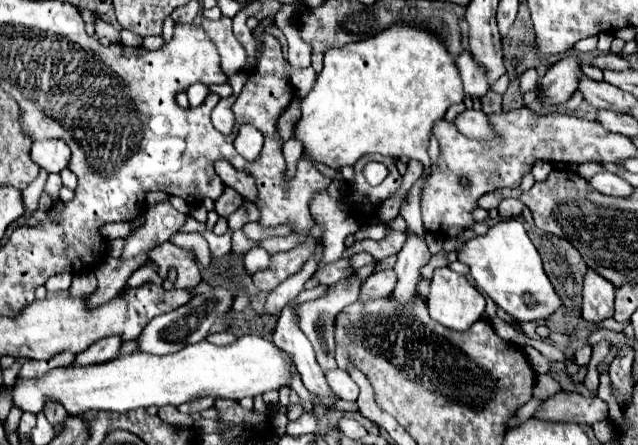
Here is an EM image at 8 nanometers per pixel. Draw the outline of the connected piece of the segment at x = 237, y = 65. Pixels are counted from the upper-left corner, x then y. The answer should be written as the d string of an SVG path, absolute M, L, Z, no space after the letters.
M202 17L202 29L208 35L208 39L216 45L220 53L220 65L226 77L232 77L234 73L242 71L246 65L246 53L240 41L232 33L232 19L220 17L216 21Z

